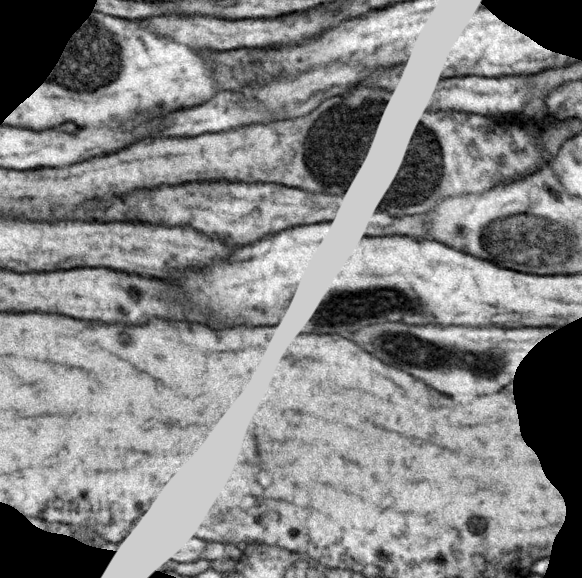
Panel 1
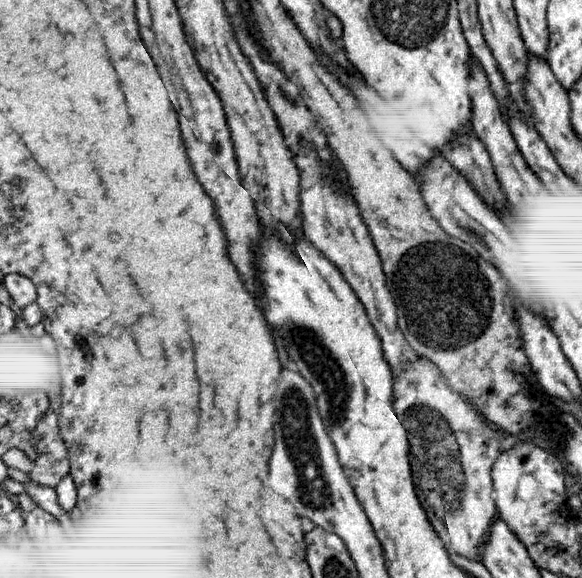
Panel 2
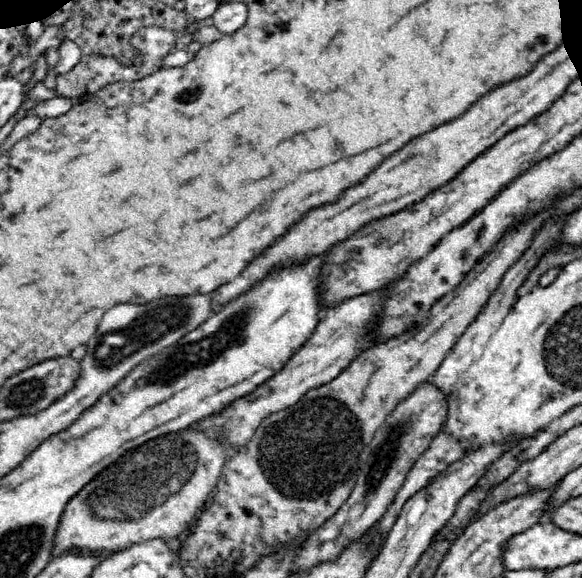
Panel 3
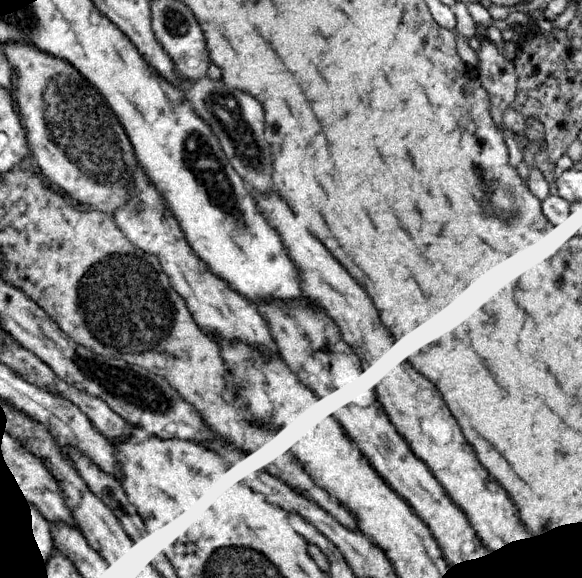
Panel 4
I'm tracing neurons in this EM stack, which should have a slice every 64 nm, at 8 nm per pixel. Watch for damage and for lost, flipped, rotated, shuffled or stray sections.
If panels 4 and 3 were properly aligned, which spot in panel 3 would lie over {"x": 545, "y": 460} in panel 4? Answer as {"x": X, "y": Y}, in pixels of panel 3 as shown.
{"x": 459, "y": 47}

